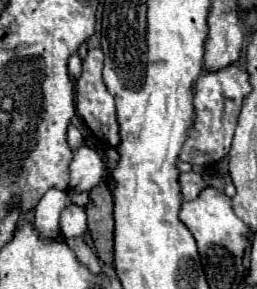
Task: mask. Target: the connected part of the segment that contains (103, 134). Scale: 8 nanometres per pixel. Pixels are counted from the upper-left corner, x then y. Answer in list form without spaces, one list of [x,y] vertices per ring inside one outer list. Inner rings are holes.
[[[91,49],[83,59],[83,73],[77,79],[75,107],[79,117],[87,123],[91,133],[105,145],[119,145],[117,119],[115,119],[115,99],[109,95],[101,79],[103,51]]]

